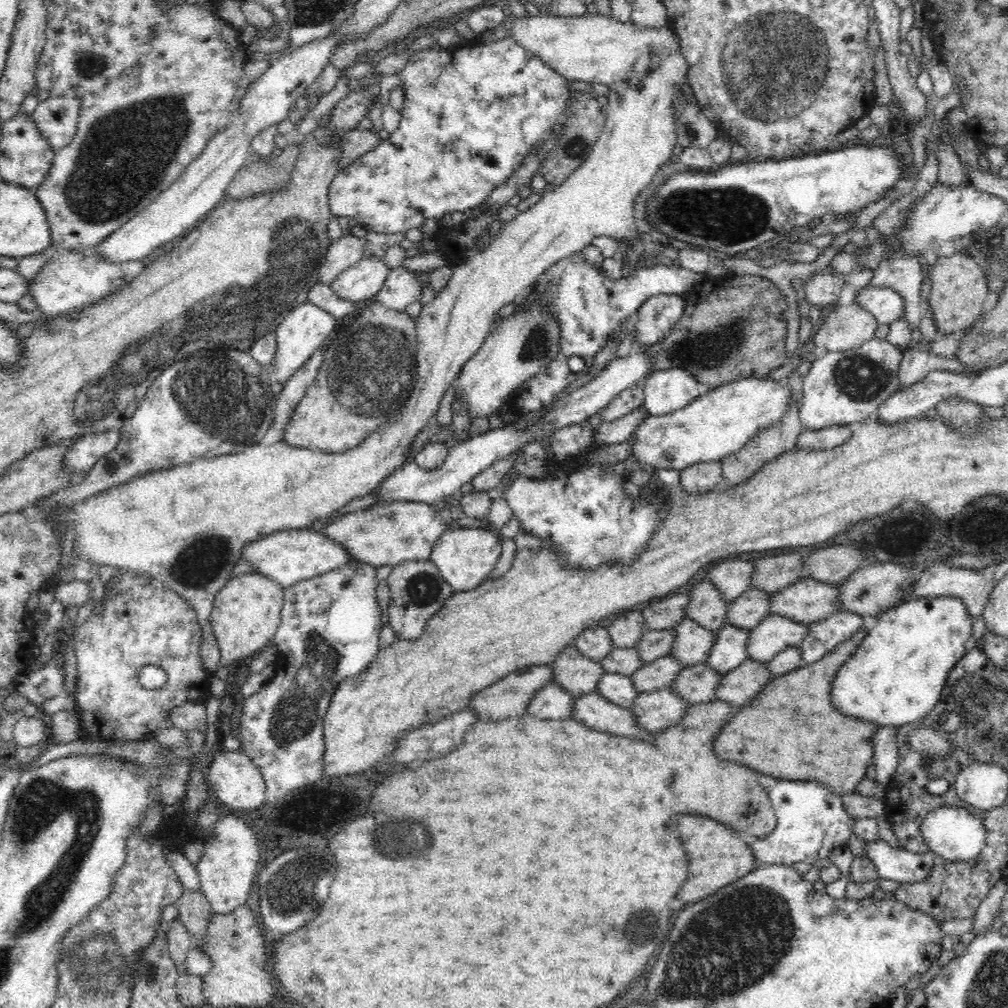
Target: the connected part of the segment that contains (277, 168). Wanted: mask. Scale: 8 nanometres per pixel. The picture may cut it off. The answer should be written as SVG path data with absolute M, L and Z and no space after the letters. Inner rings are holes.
M290 140L281 151L276 152L272 166L244 166L234 176L234 180L230 181L226 197L239 200L252 197L256 192L281 190L290 182L300 150L300 147L296 147Z

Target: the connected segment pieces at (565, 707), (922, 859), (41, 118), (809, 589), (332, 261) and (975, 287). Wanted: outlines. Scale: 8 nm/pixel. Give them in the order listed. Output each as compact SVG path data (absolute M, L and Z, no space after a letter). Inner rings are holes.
M553 680L536 692L527 713L542 720L564 720L572 717L574 702L575 698Z
M884 839L866 842L866 857L874 863L879 878L896 882L918 882L930 874L935 856L918 854L902 847L893 847Z
M60 96L39 102L36 110L32 112L38 131L44 135L55 153L73 141L81 110L80 99L70 100Z
M805 577L781 592L771 594L770 613L784 615L798 623L814 623L838 613L838 602L838 585Z
M352 234L342 236L330 244L326 251L326 260L320 266L319 282L329 287L336 276L365 258L364 248L368 245L364 237L358 238Z
M965 252L954 253L950 257L941 255L935 265L926 267L925 272L930 277L928 302L939 335L950 333L960 335L978 322L982 316L986 294L990 292L986 268L982 261Z

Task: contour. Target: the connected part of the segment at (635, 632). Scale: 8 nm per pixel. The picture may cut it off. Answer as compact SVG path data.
M635 609L620 614L608 628L615 648L636 647L646 630L642 611Z

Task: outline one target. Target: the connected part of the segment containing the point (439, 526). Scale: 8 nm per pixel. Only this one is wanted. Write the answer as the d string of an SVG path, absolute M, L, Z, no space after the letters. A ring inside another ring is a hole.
M394 500L388 505L374 505L331 520L322 534L340 544L351 558L371 565L394 567L406 560L430 559L434 544L447 532L447 516L422 501Z

